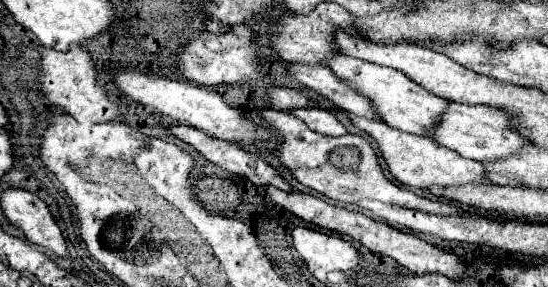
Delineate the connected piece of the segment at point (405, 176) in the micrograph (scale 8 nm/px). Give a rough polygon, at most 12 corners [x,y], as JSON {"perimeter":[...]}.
{"perimeter":[[348,119],[370,135],[406,187],[486,183],[478,161],[384,121]]}

